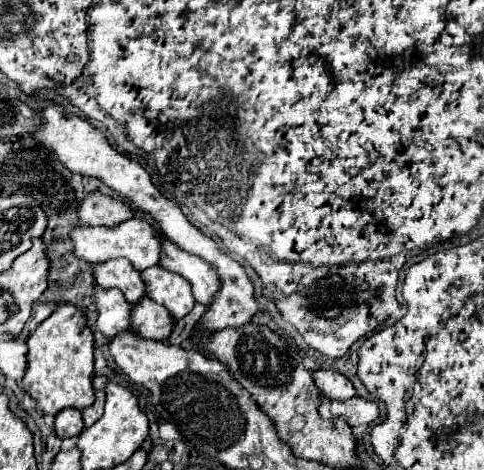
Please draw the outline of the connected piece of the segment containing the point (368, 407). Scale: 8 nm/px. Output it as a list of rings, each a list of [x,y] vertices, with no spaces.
[[[353,397],[347,401],[323,399],[319,405],[319,415],[323,419],[343,417],[351,427],[355,427],[361,423],[373,423],[379,417],[379,409],[373,401],[367,401],[361,397]]]

